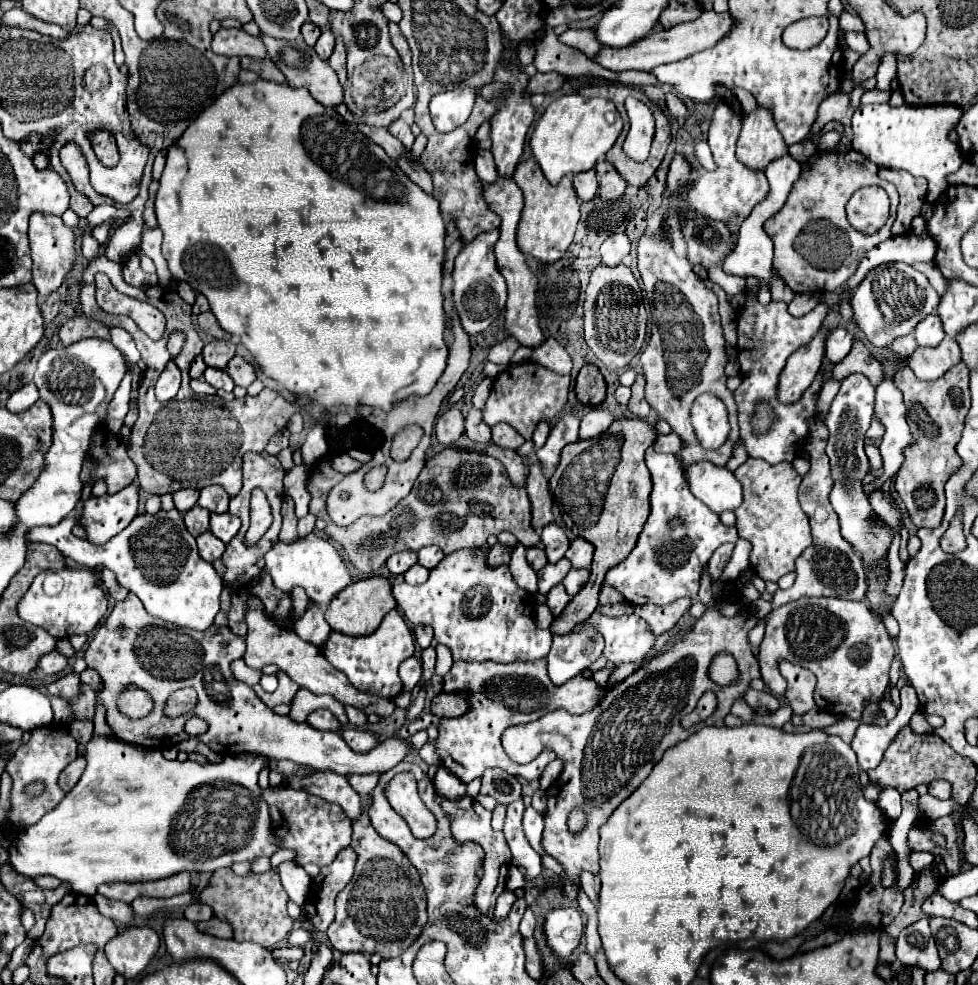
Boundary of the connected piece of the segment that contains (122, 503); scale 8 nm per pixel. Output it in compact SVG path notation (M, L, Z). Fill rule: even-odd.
M129 483L125 489L113 495L89 497L77 525L85 529L89 543L103 545L131 523L131 519L137 515L137 505L139 489L135 483Z

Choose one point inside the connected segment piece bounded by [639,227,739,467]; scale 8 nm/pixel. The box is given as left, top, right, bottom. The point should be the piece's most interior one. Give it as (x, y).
(685, 357)

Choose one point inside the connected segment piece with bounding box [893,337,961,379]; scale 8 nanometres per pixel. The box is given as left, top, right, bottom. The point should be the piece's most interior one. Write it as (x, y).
(927, 362)

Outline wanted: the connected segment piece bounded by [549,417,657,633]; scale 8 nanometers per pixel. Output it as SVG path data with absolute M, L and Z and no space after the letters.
M617 419L597 439L579 439L565 445L561 461L549 479L553 501L559 505L565 527L583 537L595 547L591 575L587 585L571 597L565 615L553 621L551 633L569 633L577 623L583 623L599 605L599 591L611 567L619 565L635 547L637 535L649 517L651 475L645 465L645 451L657 439L655 423L647 419Z

